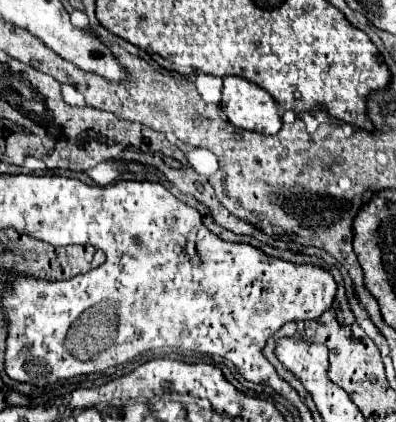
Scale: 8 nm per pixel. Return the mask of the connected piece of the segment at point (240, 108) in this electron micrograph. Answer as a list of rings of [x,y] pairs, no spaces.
[[[223,77],[221,109],[237,129],[275,135],[283,127],[275,99],[241,77]]]

